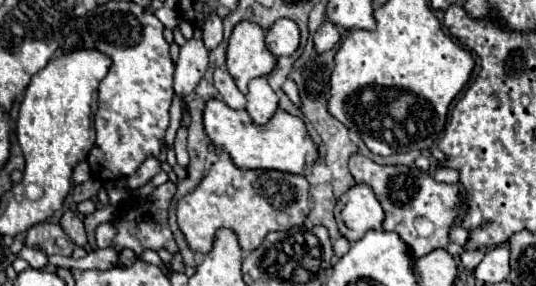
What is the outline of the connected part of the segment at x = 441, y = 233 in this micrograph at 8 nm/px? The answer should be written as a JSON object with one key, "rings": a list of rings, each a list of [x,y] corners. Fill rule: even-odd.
{"rings":[[[364,155],[350,157],[350,173],[356,183],[366,183],[376,193],[386,219],[384,231],[396,231],[404,243],[410,247],[412,257],[420,259],[438,247],[450,245],[450,229],[462,215],[462,195],[456,183],[440,183],[428,171],[418,169],[416,165],[378,165]],[[416,225],[424,225],[424,233],[418,233]]]}

